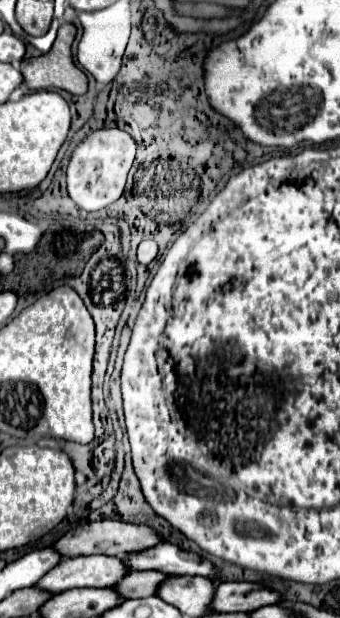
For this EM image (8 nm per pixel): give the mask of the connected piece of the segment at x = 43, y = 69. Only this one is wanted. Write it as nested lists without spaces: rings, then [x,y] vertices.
[[[66,22],[60,26],[58,38],[48,54],[22,60],[20,72],[32,90],[60,88],[70,94],[86,94],[88,78],[72,60],[74,38],[76,28]]]

